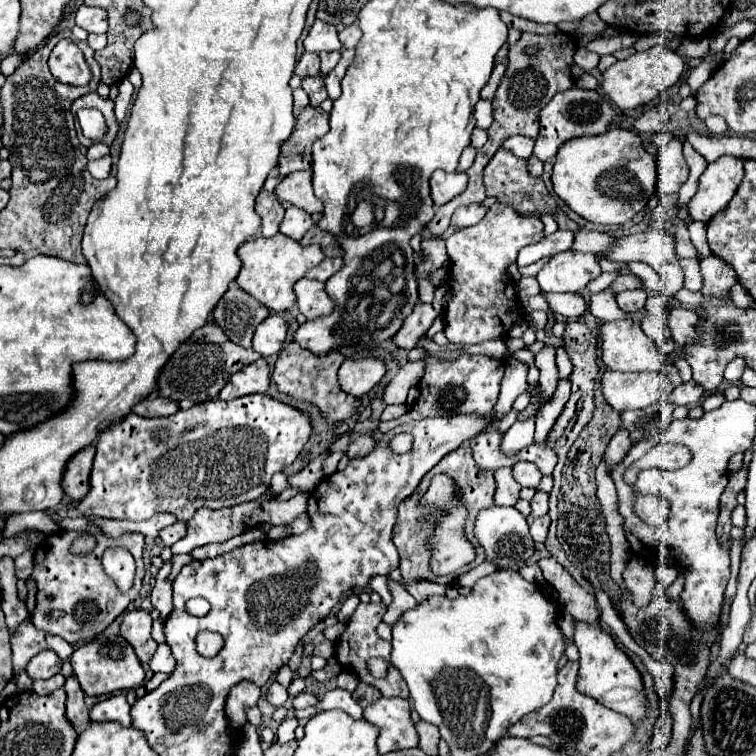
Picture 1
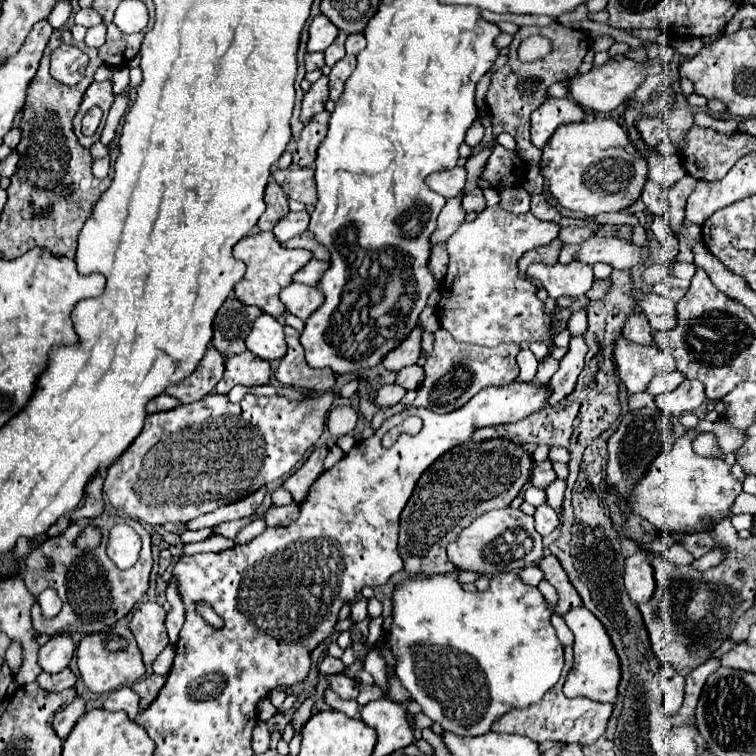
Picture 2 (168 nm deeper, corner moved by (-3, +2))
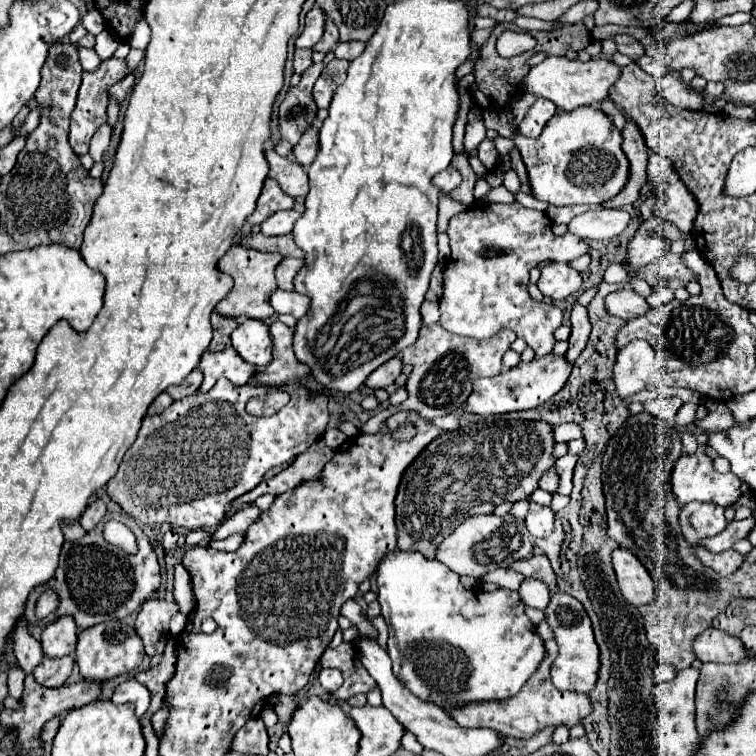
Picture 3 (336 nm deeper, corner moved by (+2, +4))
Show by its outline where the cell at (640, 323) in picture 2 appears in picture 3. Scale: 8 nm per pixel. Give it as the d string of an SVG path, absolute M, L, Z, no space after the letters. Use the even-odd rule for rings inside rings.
M646 340L626 344L614 364L614 384L620 398L628 398L650 384L654 372L654 350Z

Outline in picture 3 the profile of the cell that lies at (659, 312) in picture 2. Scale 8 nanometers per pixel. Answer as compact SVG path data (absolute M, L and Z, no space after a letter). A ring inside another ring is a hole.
M622 288L606 296L606 312L622 320L632 320L636 316L642 316L646 310L648 310L646 300L630 288Z

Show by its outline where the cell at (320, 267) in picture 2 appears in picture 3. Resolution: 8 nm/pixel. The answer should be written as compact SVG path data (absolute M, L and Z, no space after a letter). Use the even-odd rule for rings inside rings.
M282 258L282 262L276 266L276 282L282 290L292 290L292 278L302 268L300 258Z

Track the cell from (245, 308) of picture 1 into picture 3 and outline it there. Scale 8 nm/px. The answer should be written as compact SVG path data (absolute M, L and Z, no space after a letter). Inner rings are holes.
M214 312L212 318L210 318L210 322L212 322L214 338L212 338L208 350L210 350L210 352L220 352L220 350L224 350L224 348L230 346L230 334L232 334L232 330L238 326L238 320L234 320L234 318L224 318L224 316L218 316L218 314Z

